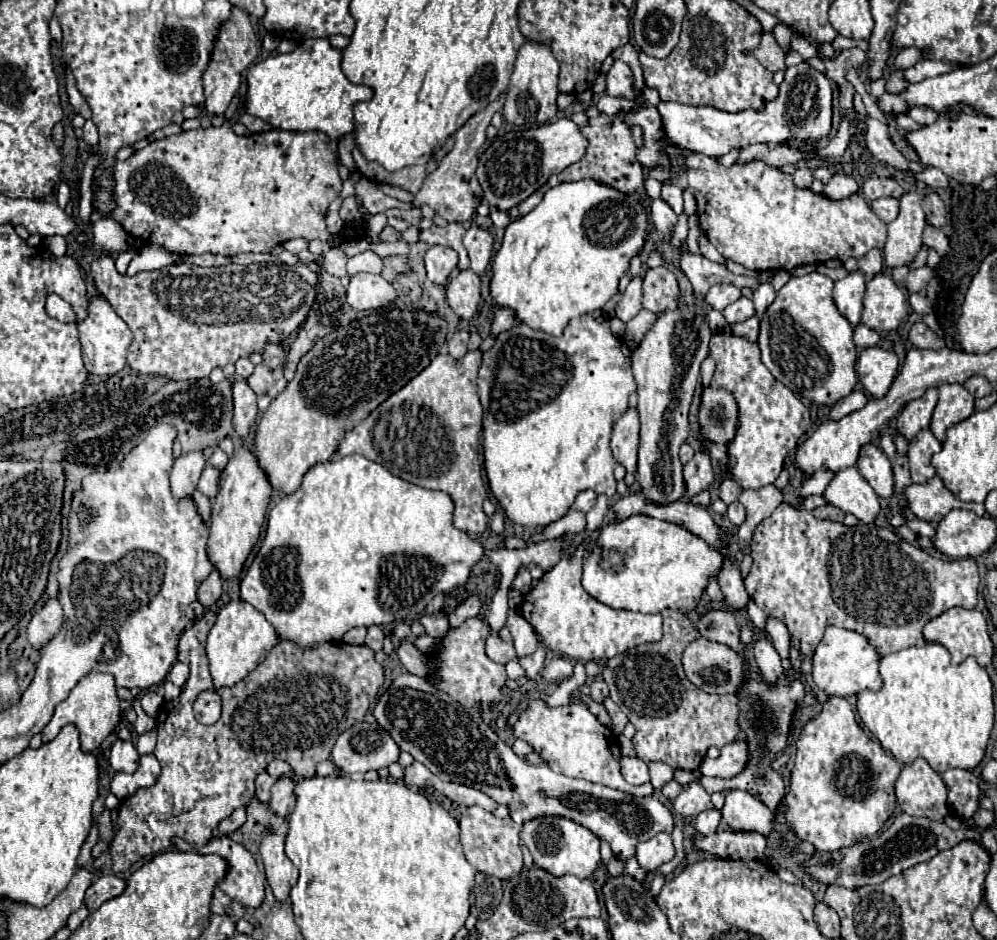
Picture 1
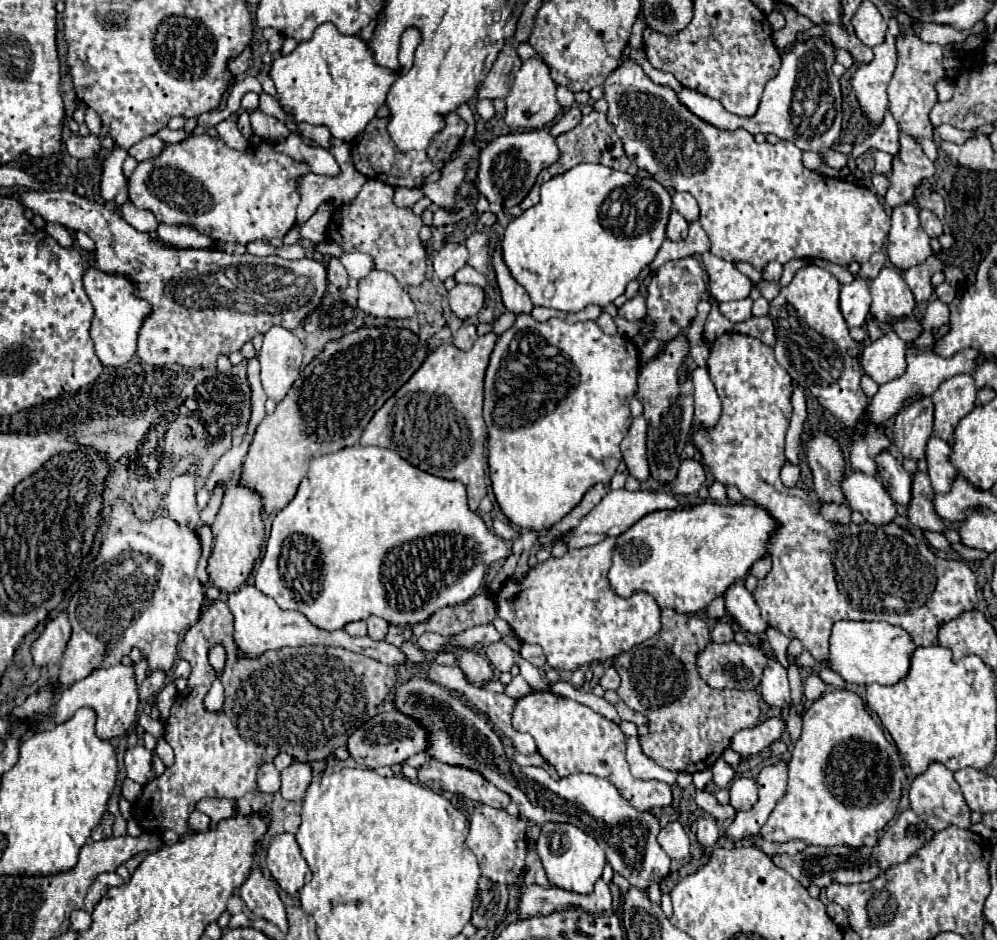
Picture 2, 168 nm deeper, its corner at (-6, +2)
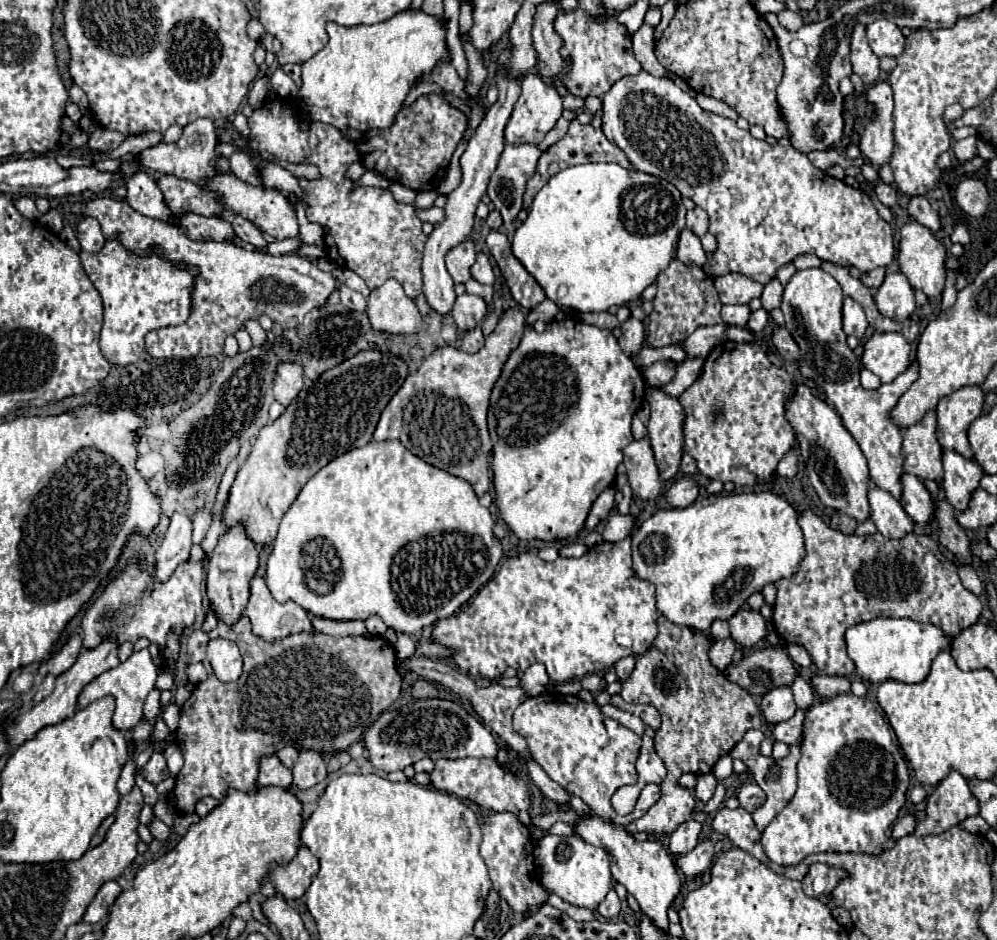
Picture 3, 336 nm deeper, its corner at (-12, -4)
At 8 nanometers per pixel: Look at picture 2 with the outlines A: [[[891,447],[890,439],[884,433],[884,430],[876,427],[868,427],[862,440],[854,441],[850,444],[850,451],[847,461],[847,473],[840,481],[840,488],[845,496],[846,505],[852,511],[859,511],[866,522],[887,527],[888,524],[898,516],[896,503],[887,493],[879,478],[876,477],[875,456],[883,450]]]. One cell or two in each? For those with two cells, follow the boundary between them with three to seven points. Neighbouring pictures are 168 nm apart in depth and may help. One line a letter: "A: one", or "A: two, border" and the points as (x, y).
A: two, border (847, 471), (858, 469), (875, 476)

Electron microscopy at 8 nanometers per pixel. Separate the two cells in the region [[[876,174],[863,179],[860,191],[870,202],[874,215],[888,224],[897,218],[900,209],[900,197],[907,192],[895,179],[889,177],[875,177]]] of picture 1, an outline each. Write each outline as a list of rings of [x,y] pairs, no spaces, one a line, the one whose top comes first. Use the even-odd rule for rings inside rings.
[[[876,174],[870,175],[860,183],[860,191],[868,202],[885,197],[894,197],[900,200],[900,197],[907,192],[906,187],[901,187],[895,179],[875,176]]]
[[[894,197],[879,198],[870,202],[870,207],[874,211],[874,215],[877,215],[877,218],[888,224],[897,218],[900,200]]]

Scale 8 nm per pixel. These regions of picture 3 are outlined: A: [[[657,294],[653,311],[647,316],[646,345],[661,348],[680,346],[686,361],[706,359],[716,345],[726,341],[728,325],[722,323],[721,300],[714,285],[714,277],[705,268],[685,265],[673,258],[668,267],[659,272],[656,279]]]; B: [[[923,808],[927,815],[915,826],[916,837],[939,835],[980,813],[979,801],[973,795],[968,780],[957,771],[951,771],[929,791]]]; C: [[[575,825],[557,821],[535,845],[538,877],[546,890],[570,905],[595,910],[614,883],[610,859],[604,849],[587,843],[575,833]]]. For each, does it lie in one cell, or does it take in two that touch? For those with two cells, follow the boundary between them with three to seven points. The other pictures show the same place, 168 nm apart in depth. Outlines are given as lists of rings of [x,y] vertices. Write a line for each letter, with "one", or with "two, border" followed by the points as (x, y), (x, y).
A: two, border (721, 322), (699, 326), (680, 345)
B: one
C: two, border (575, 833), (563, 836), (548, 834)

